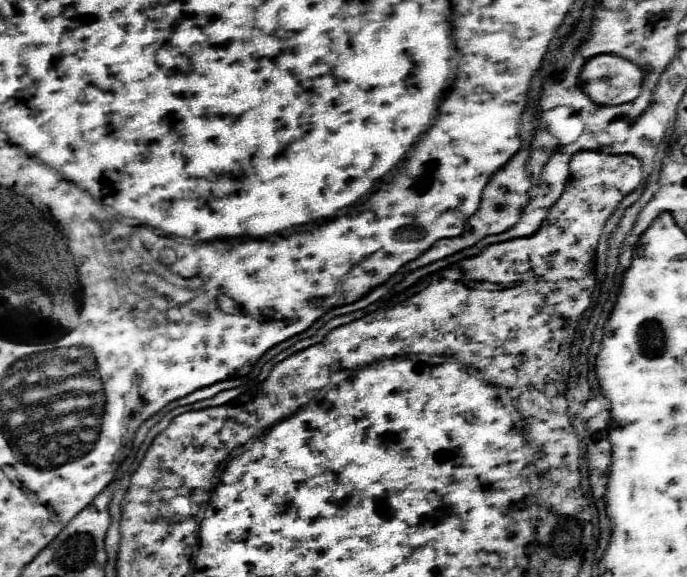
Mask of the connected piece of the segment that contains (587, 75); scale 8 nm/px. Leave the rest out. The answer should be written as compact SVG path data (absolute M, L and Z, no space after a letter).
M600 54L582 66L578 84L582 92L598 106L624 104L640 94L642 70L626 58Z

